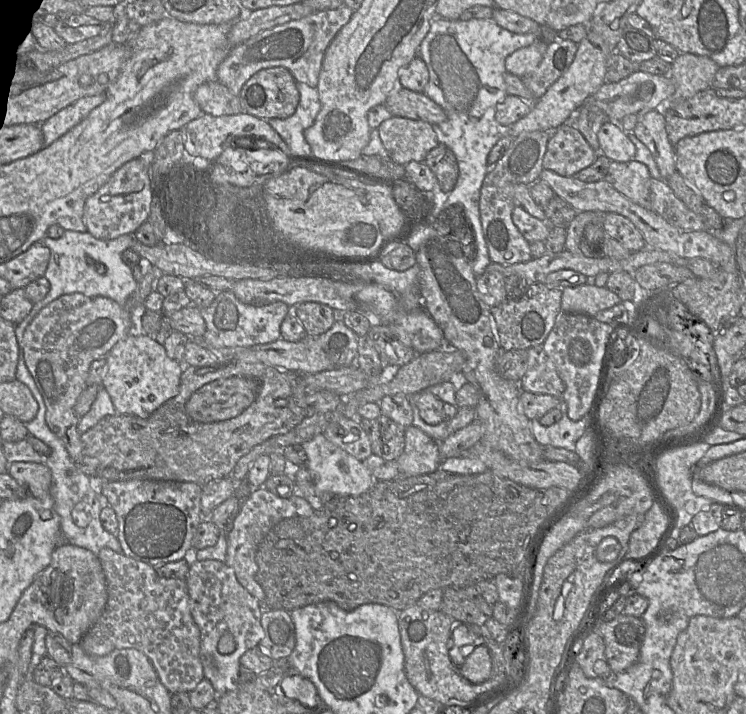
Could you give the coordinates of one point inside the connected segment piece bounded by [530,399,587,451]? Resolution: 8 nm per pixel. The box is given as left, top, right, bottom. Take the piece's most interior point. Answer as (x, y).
(565, 433)

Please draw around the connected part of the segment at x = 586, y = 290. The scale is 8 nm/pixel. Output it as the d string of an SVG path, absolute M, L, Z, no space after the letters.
M583 284L562 289L561 311L594 317L598 312L611 308L621 299L617 294L595 284Z

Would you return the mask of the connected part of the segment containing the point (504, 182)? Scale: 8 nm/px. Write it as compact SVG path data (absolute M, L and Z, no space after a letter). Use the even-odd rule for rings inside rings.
M532 131L514 138L510 147L489 169L484 178L480 191L479 212L483 236L493 263L509 265L533 259L529 242L512 220L512 211L515 207L513 186L516 184L532 185L539 180L550 134L550 131Z

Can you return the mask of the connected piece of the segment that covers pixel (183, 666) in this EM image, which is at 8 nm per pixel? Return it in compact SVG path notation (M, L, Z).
M102 548L97 555L103 569L107 587L107 603L97 622L84 635L79 645L88 656L102 657L119 649L136 649L153 665L160 682L169 693L190 693L204 679L200 660L200 630L191 615L185 580L159 577L155 568L136 561L109 548Z

